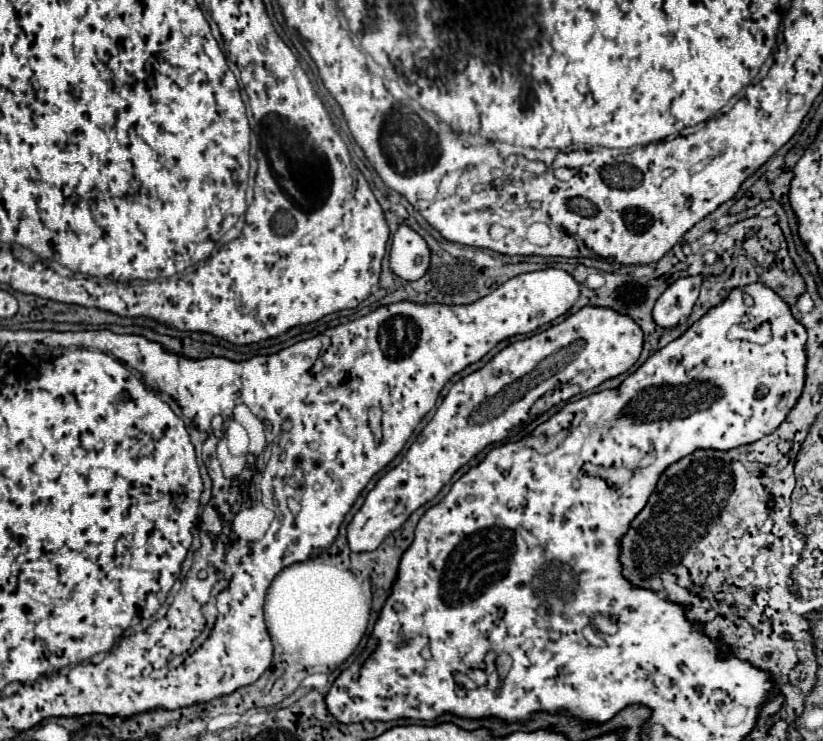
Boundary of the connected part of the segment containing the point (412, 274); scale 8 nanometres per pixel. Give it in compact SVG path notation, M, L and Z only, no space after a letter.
M400 224L392 238L390 268L404 280L418 280L424 276L430 264L430 250L420 234L406 224Z

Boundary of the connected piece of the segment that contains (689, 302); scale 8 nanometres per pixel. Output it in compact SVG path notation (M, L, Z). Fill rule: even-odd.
M702 276L680 278L656 300L652 318L662 328L674 328L678 320L686 320L698 300Z

